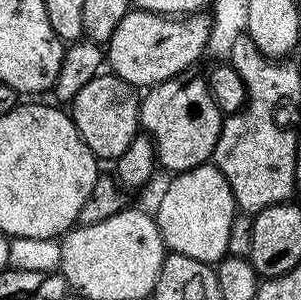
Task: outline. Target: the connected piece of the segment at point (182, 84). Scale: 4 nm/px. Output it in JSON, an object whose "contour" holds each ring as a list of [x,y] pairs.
{"contour":[[[197,70],[181,72],[178,76],[172,76],[170,80],[164,80],[162,84],[154,84],[149,92],[140,97],[141,106],[140,127],[144,135],[153,139],[153,145],[157,151],[157,162],[162,169],[166,168],[169,174],[186,172],[200,164],[208,164],[212,161],[215,142],[219,142],[219,130],[223,114],[217,109],[215,98],[209,89],[209,81]]]}

